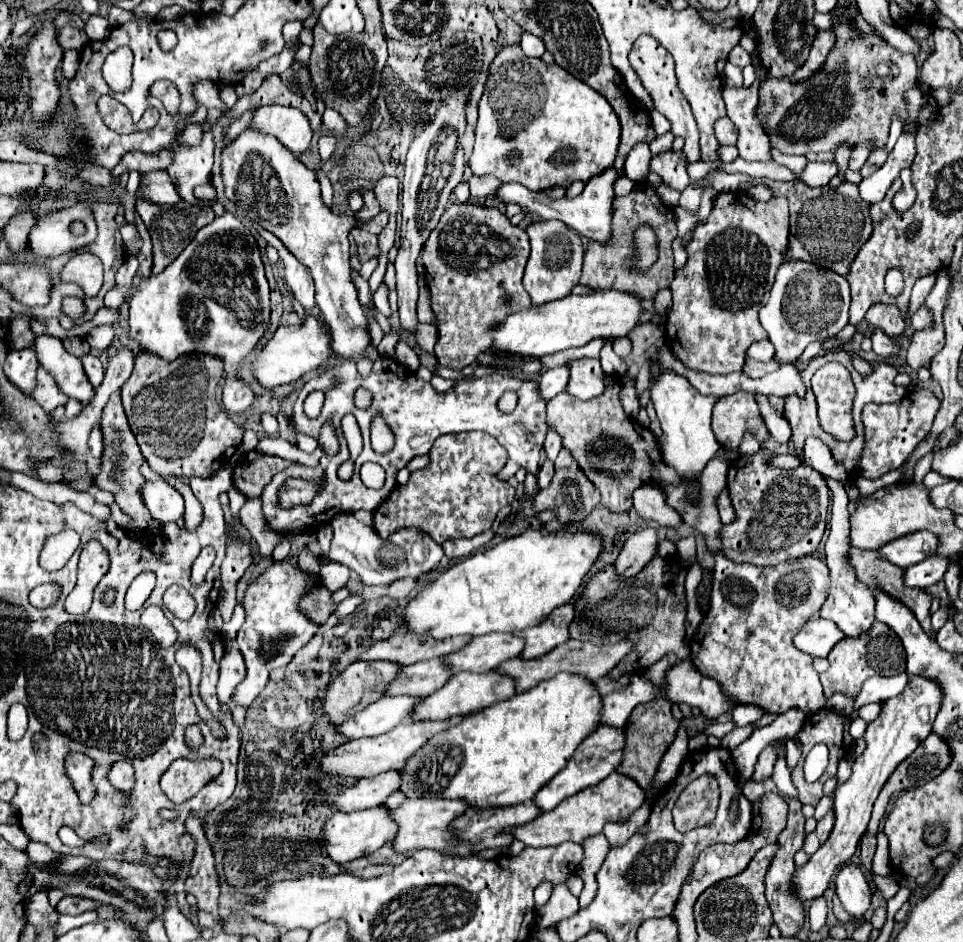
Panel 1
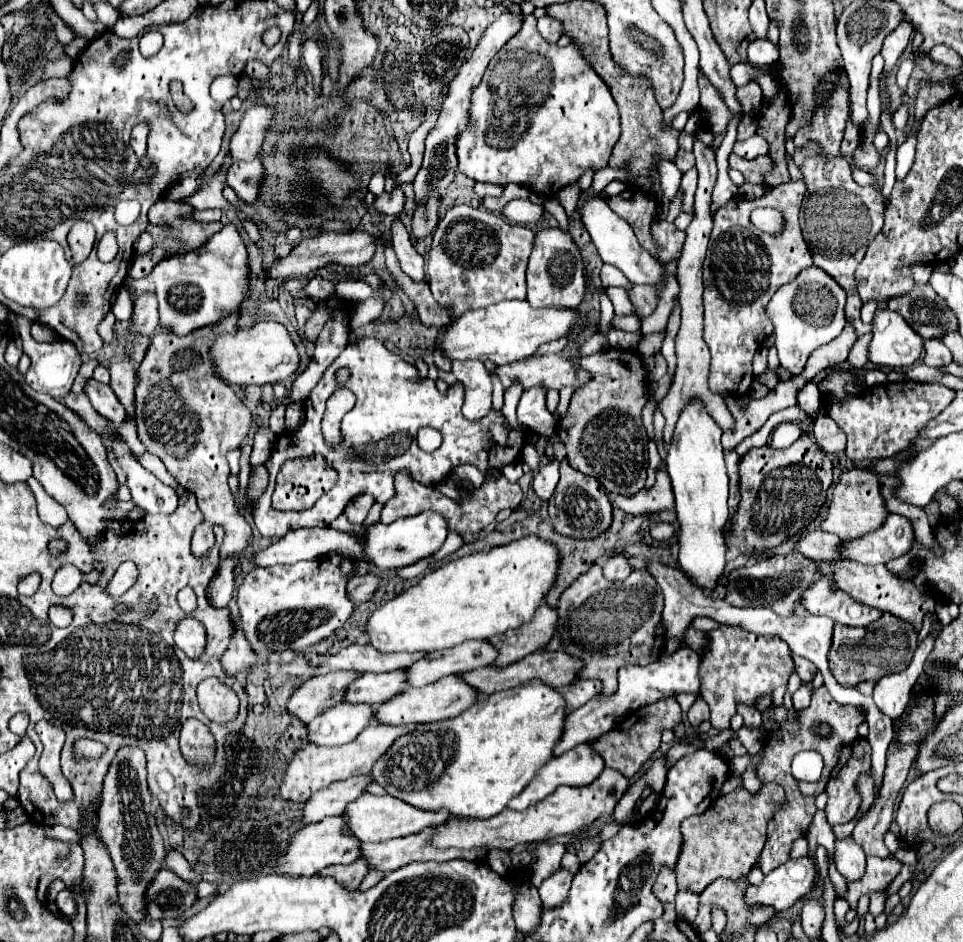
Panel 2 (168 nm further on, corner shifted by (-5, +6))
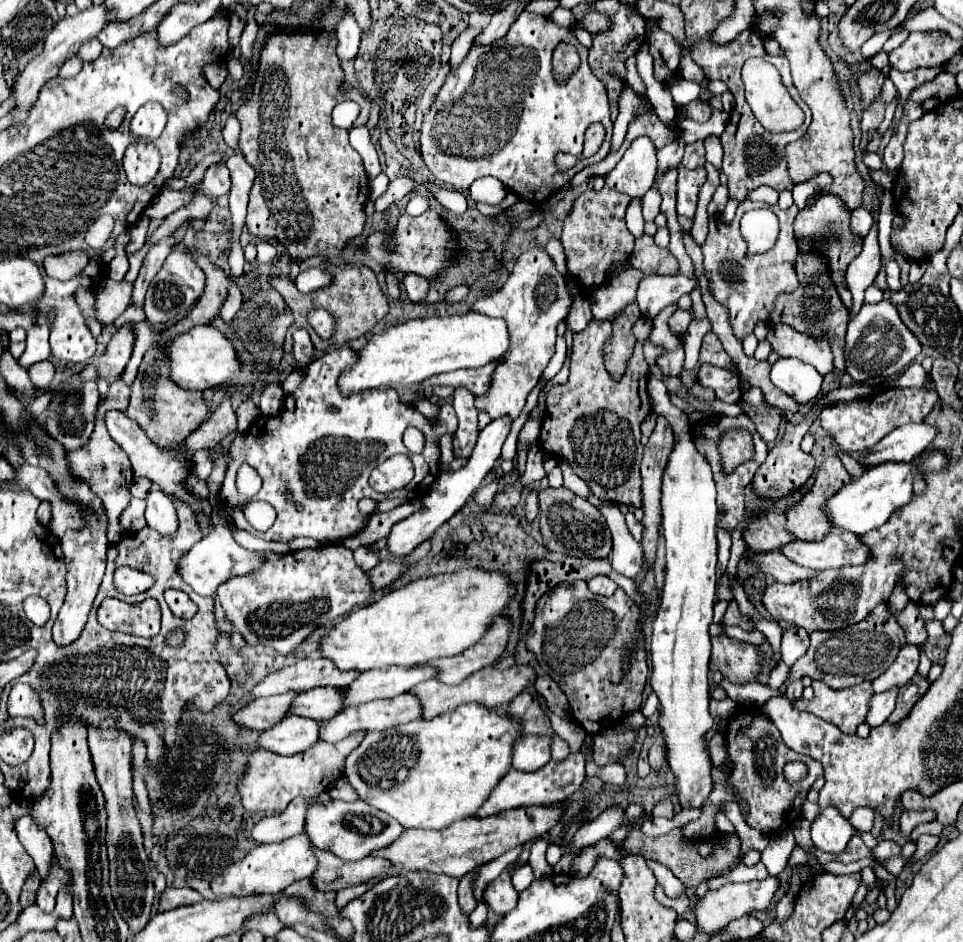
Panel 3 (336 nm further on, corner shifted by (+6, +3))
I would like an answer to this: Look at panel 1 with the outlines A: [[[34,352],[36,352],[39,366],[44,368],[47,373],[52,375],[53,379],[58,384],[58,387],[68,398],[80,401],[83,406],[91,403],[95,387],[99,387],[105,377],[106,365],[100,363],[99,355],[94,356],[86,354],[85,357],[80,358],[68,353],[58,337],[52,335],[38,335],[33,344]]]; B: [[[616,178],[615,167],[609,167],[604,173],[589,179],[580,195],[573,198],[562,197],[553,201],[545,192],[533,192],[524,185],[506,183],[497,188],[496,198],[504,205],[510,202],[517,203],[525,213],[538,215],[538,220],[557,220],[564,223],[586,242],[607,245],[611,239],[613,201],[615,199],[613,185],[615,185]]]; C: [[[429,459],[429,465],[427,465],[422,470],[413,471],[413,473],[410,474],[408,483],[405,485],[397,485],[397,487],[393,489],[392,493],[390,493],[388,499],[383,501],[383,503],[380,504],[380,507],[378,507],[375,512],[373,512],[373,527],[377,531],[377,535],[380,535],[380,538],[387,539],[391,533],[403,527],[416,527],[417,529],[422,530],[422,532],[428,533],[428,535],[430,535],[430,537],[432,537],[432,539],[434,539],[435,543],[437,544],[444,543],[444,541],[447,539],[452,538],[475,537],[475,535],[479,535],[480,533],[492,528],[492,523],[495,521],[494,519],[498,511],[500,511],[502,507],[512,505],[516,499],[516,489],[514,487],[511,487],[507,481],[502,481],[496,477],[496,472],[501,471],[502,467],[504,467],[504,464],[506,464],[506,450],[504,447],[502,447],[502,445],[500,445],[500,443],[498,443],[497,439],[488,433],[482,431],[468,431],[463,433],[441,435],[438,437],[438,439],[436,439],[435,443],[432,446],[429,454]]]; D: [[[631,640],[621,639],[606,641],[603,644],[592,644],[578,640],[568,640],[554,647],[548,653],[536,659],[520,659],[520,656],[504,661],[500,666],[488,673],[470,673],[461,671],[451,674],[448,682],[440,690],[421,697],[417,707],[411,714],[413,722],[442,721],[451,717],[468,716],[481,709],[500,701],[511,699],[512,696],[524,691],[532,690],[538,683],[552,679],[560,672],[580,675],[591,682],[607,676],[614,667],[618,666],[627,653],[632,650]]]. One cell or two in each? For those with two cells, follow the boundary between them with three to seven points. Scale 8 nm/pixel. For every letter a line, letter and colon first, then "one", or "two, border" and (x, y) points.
A: two, border (81, 358), (80, 361), (85, 375), (94, 388)
B: one
C: one
D: two, border (494, 671), (506, 675), (512, 681), (515, 693)

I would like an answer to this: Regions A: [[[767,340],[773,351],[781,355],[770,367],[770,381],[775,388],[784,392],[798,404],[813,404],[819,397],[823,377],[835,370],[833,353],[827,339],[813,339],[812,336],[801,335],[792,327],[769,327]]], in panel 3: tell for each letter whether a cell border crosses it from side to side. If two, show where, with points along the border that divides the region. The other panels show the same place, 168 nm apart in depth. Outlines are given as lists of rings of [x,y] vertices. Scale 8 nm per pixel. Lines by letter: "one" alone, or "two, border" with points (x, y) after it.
A: two, border (781, 356), (795, 356), (805, 363), (812, 365), (823, 376)

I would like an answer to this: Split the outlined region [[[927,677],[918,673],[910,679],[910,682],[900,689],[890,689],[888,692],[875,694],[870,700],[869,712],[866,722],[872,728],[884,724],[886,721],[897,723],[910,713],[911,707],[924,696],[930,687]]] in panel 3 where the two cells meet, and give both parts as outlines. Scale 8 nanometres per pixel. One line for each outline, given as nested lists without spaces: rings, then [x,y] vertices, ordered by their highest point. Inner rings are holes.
[[[917,673],[906,686],[900,688],[894,711],[890,714],[888,721],[897,723],[900,719],[906,717],[907,713],[910,713],[911,707],[914,707],[914,704],[919,700],[919,697],[924,696],[927,692],[930,683],[927,677],[922,677]]]
[[[894,688],[888,690],[888,692],[881,692],[881,694],[873,696],[873,699],[870,700],[869,712],[865,720],[869,726],[875,728],[888,721],[890,714],[894,711],[898,692],[899,689]]]

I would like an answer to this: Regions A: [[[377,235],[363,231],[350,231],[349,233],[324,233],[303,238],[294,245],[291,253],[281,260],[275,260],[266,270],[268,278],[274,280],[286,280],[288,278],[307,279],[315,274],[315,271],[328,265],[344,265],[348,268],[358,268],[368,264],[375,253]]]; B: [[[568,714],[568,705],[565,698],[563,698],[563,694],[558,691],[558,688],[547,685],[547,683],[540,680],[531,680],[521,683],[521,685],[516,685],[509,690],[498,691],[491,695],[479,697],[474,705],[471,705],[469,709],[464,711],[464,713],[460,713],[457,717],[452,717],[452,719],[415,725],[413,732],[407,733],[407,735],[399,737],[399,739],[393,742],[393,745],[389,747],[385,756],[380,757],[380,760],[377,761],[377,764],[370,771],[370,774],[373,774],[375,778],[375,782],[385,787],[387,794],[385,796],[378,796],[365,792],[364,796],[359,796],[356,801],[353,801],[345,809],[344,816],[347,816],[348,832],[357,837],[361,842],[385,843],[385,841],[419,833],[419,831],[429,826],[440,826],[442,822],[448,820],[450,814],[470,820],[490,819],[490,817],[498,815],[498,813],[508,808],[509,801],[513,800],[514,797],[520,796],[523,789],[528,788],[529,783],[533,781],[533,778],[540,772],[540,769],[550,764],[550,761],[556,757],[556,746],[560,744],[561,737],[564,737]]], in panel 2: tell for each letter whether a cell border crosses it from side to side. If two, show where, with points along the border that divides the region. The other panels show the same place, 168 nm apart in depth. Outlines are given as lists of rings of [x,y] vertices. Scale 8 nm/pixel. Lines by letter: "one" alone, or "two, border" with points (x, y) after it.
A: one
B: two, border (387, 794), (396, 796), (419, 808), (428, 810), (444, 808), (449, 814)

